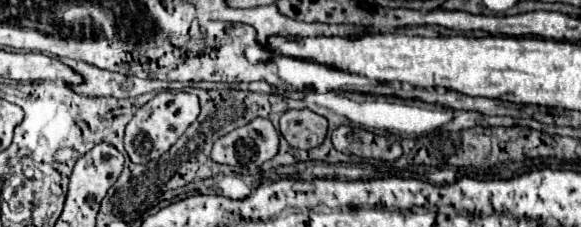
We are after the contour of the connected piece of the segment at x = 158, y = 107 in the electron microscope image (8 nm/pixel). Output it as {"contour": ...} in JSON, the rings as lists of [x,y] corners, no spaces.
{"contour":[[[160,91],[154,99],[150,99],[144,107],[136,111],[132,121],[126,125],[124,147],[134,163],[148,163],[174,145],[184,129],[196,119],[198,115],[198,97],[186,91]]]}

